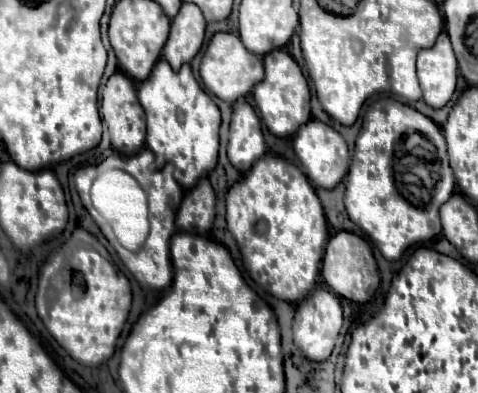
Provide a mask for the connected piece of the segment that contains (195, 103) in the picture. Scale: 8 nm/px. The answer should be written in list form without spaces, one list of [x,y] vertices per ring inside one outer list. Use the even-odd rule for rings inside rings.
[[[159,59],[151,75],[139,83],[139,101],[147,119],[147,147],[155,155],[155,165],[175,165],[175,179],[185,187],[193,187],[217,163],[219,151],[219,107],[195,81],[191,67],[185,63],[177,73],[165,59]],[[183,115],[183,121],[179,119]]]

